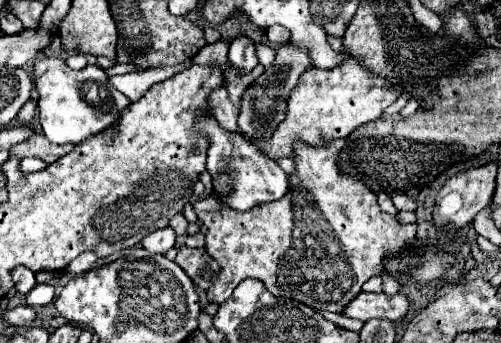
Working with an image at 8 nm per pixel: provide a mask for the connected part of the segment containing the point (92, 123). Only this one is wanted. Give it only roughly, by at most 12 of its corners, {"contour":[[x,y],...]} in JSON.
{"contour":[[34,64],[38,112],[52,144],[112,126],[130,100],[100,66]]}

